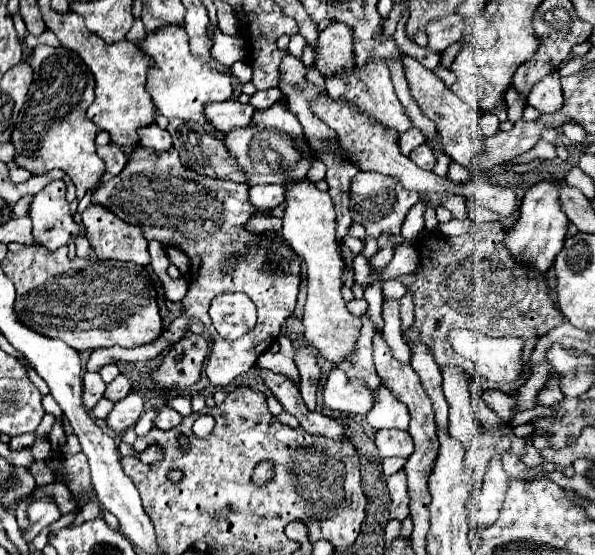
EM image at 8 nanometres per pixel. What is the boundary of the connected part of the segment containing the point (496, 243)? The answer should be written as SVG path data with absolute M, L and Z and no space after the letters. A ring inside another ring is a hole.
M500 221L476 225L460 237L442 235L438 231L420 233L414 241L420 253L418 271L398 277L414 293L414 323L418 323L422 339L432 347L439 368L442 365L464 367L478 383L486 377L478 375L472 359L452 349L447 339L452 329L474 329L490 337L522 337L528 339L532 353L538 337L564 321L560 309L556 309L550 299L546 279L526 275L522 267L514 267L514 259L510 259L502 243L504 233ZM465 359L472 363L466 363Z

